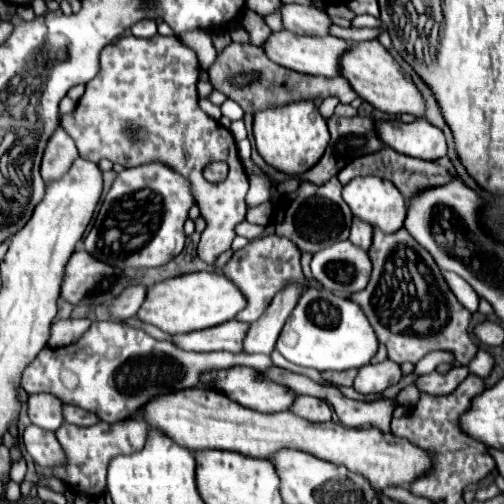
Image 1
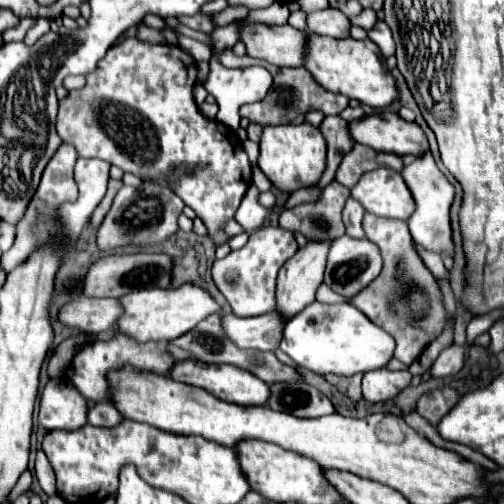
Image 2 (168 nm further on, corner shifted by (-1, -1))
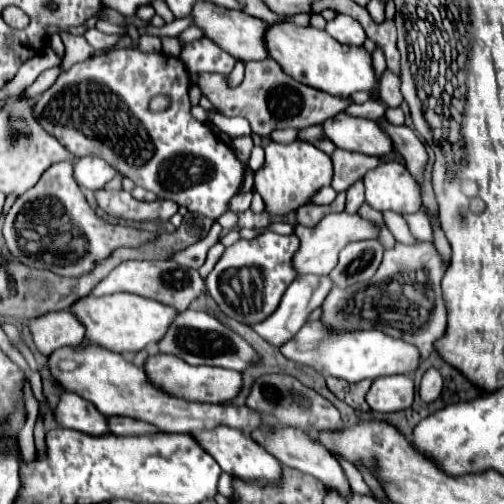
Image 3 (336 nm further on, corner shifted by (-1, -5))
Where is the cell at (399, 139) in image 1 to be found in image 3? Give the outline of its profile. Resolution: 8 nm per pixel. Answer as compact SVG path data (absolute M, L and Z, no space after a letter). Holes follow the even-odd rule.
M345 111L337 113L337 117L329 117L323 121L325 137L333 141L339 149L365 153L373 157L383 157L385 153L393 151L393 143L383 129L371 121L361 117L351 117Z

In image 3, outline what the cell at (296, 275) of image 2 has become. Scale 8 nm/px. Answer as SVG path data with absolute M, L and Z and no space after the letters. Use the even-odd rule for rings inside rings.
M341 211L341 213L331 213L315 227L295 225L295 235L301 239L301 247L299 247L295 261L293 261L297 273L299 275L305 275L305 273L327 275L337 265L337 255L347 243L361 241L361 239L377 239L377 227L371 221L365 221L363 217L359 217L357 213L351 215L351 213Z

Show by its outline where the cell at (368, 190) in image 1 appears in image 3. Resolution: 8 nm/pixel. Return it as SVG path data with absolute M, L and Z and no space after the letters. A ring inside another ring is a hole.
M385 161L377 169L371 169L363 177L365 181L365 201L377 209L377 211L397 211L397 213L415 213L421 209L421 191L417 181L413 181L413 175L405 169L403 163L397 161Z

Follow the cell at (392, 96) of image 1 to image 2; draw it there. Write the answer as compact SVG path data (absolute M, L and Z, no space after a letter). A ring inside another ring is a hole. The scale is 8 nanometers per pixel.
M309 35L309 49L305 69L321 83L325 89L333 93L347 95L349 99L357 99L375 109L389 107L393 101L399 101L399 87L395 77L385 65L385 57L377 49L377 45L369 39L355 41L355 39L333 39L333 37L319 37Z

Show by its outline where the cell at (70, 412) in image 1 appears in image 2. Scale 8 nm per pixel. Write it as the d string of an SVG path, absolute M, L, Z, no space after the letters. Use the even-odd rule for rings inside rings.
M93 405L87 411L87 423L99 427L115 427L121 419L121 413L113 405Z

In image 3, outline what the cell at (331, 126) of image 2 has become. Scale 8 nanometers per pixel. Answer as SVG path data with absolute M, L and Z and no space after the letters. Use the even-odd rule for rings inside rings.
M313 125L313 127L307 127L307 129L299 131L297 139L307 141L307 143L313 143L317 149L321 149L325 153L333 153L333 149L335 149L335 145L323 135L323 127L321 125Z

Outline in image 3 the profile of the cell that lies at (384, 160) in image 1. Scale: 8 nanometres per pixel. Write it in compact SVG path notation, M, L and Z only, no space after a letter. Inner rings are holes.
M335 149L331 153L331 161L333 161L333 169L335 169L335 177L333 177L331 187L335 191L347 191L369 169L375 169L379 165L377 157L351 153L345 149Z

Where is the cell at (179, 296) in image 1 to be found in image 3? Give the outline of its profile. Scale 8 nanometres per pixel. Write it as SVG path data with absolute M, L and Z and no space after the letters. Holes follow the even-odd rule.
M113 293L105 297L87 295L81 301L77 301L71 307L71 311L77 313L77 319L85 325L85 339L115 353L137 353L145 349L149 343L161 341L173 317L177 315L173 307L133 293Z

